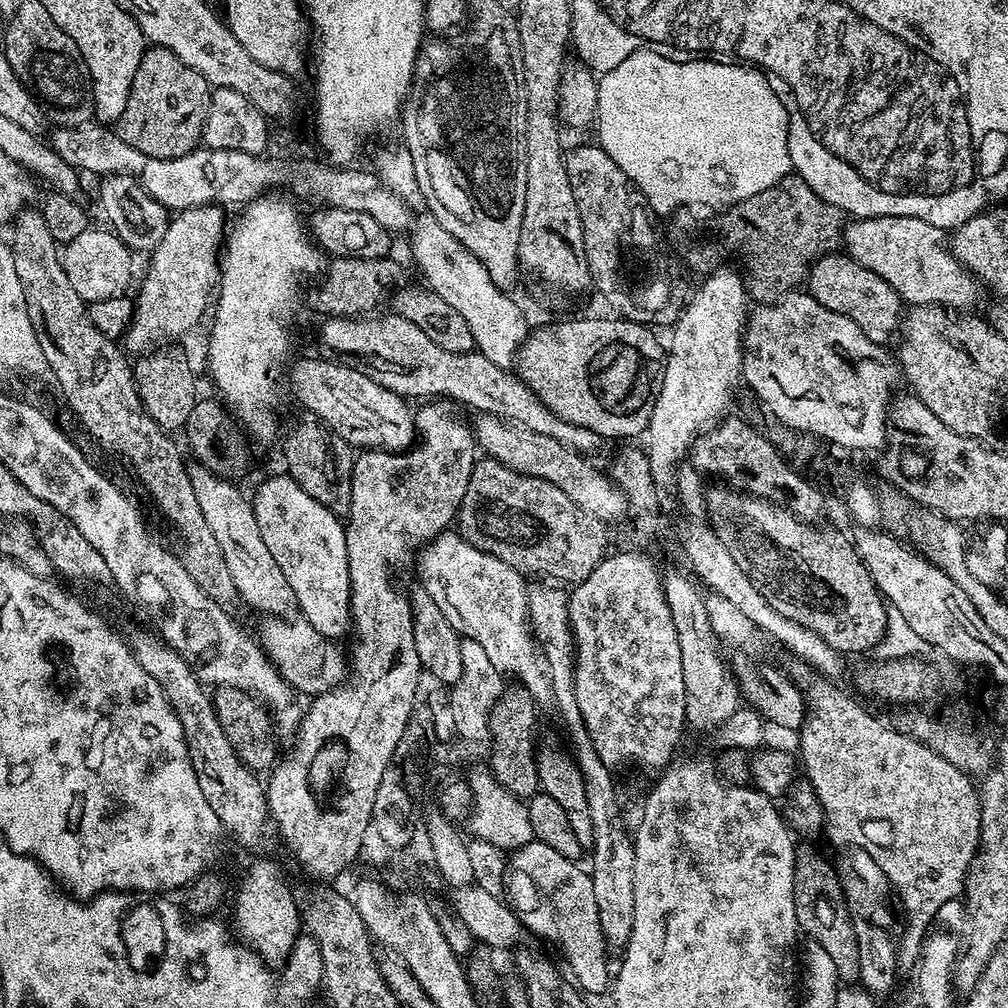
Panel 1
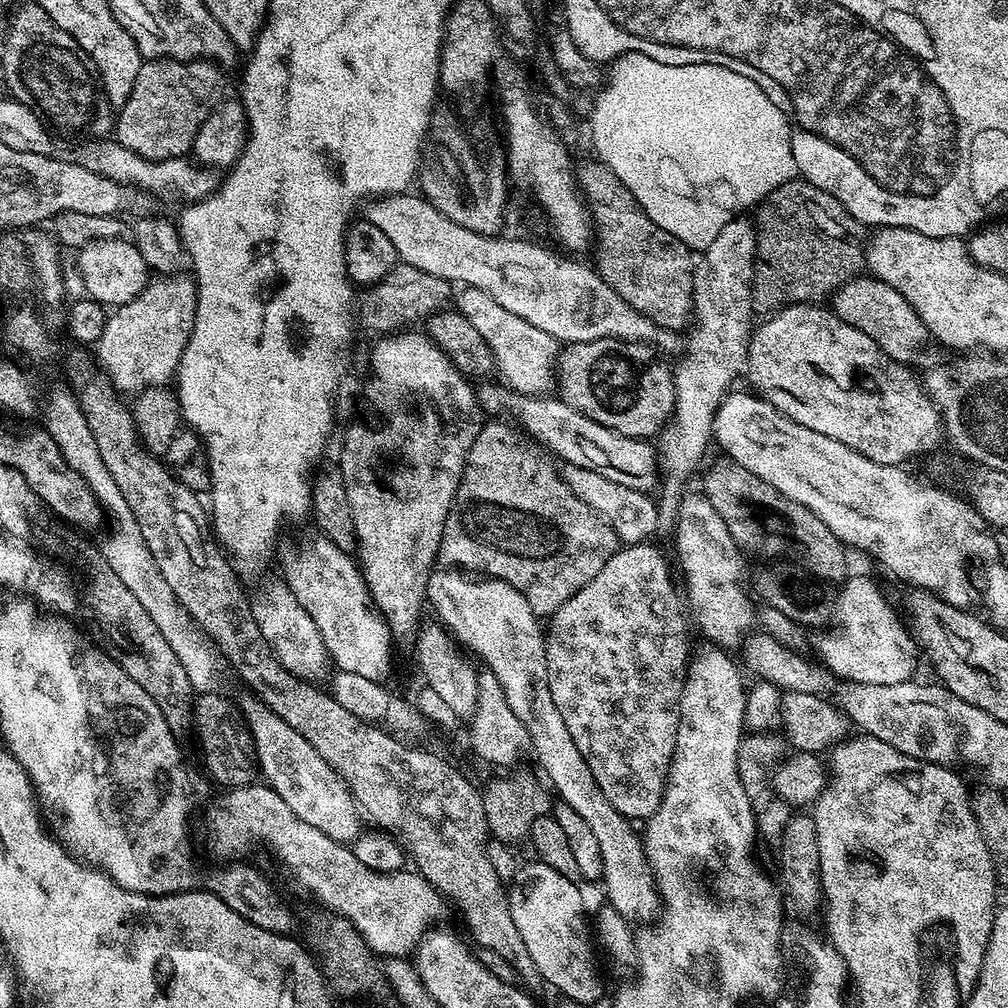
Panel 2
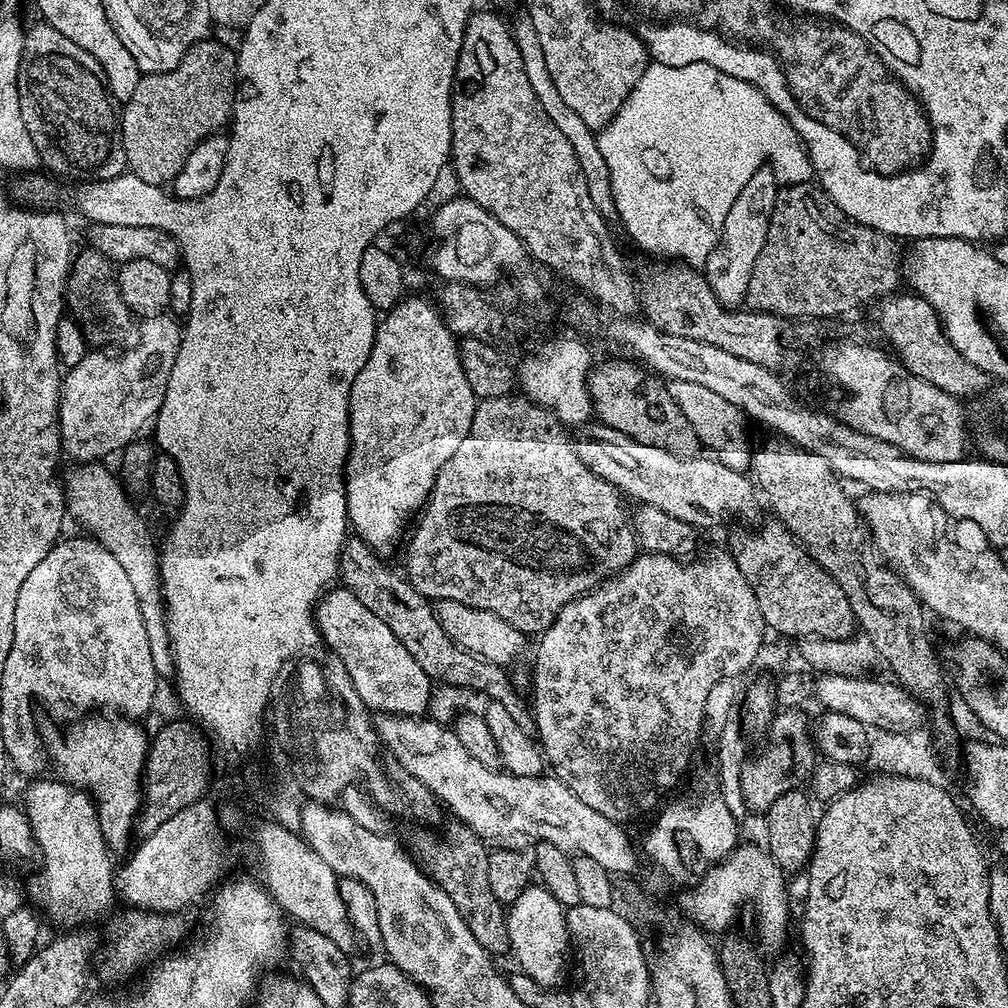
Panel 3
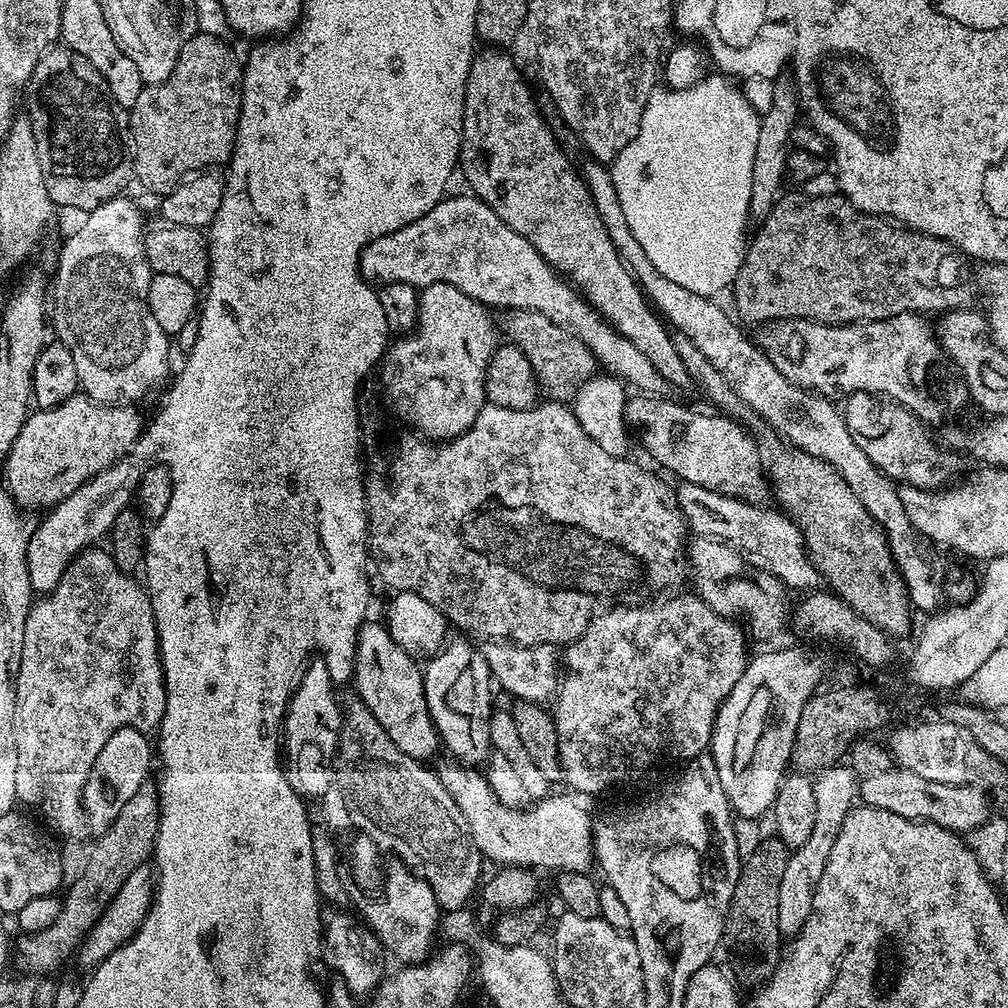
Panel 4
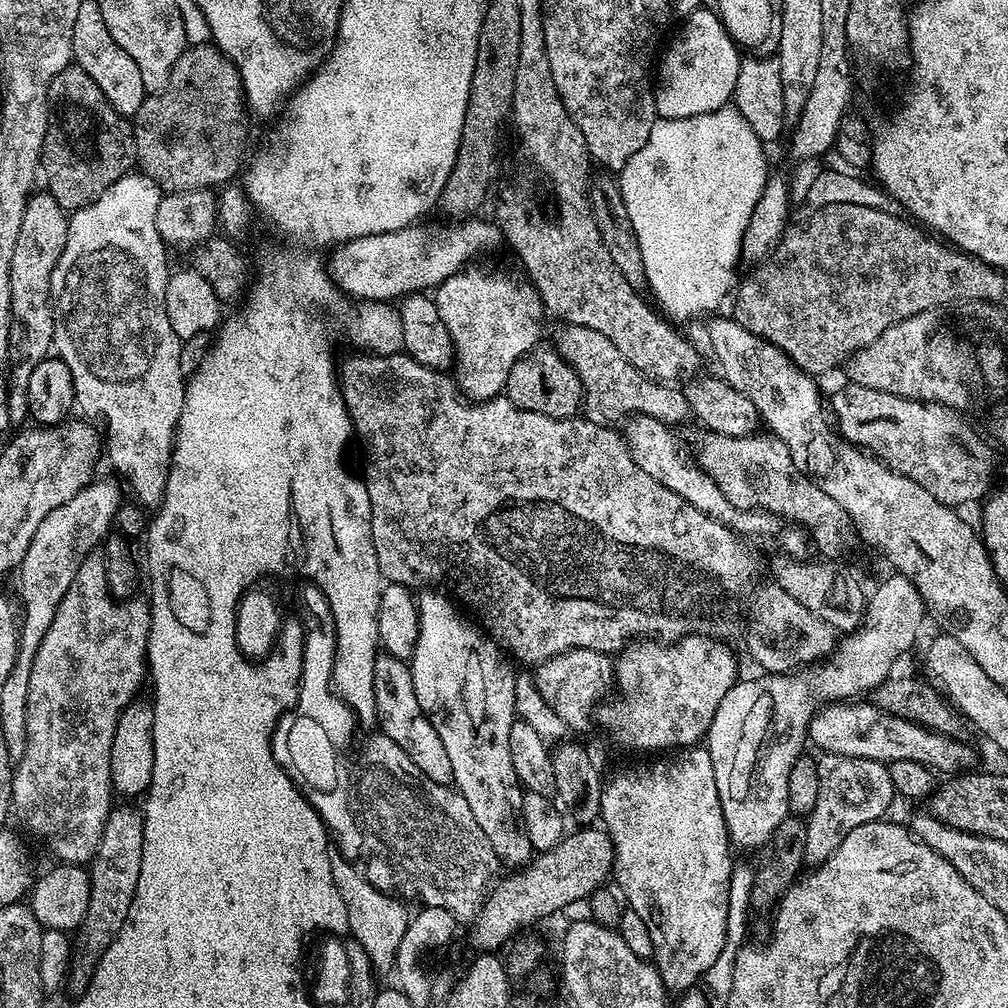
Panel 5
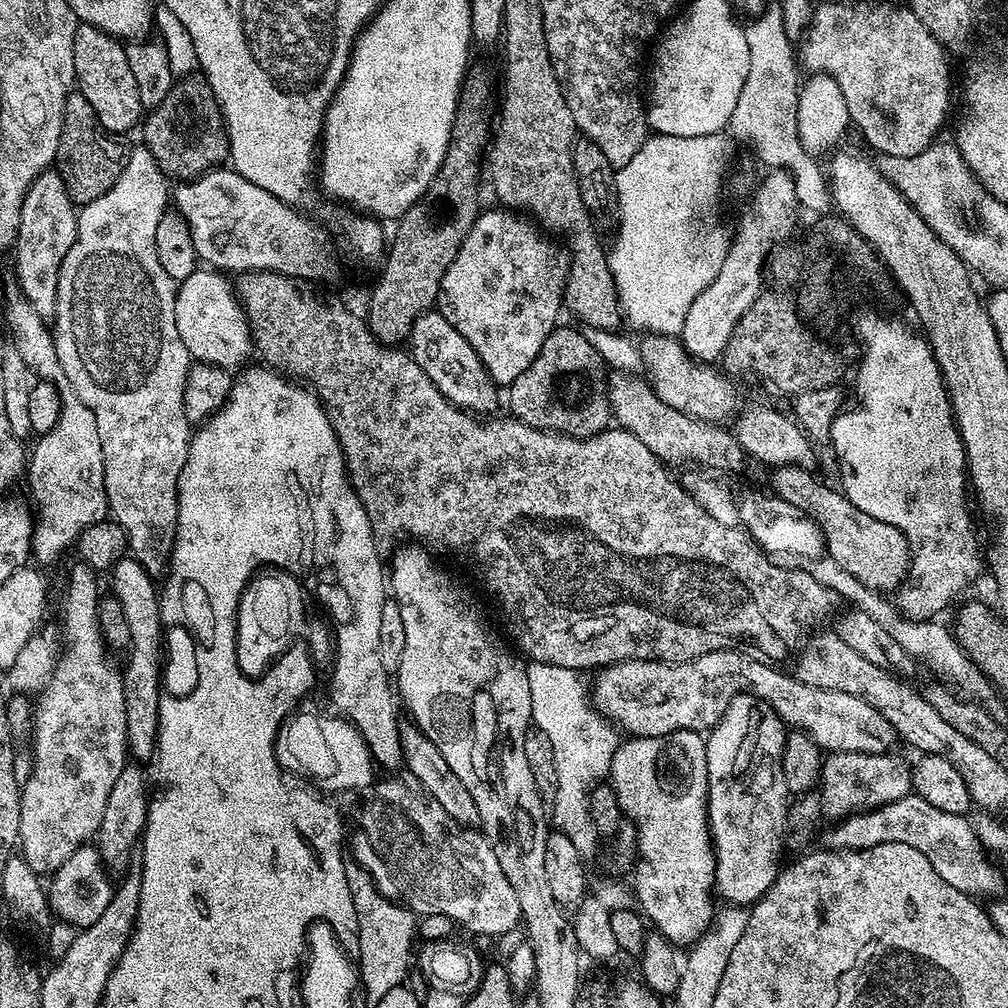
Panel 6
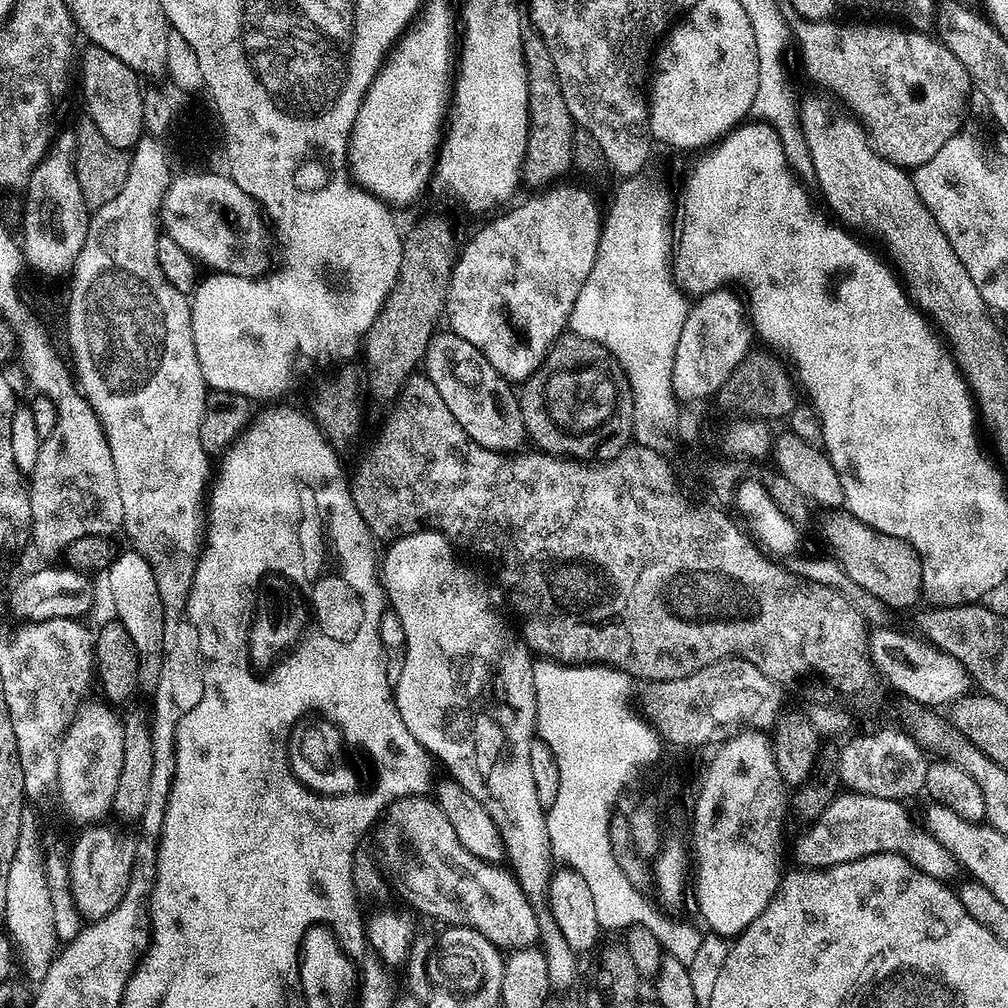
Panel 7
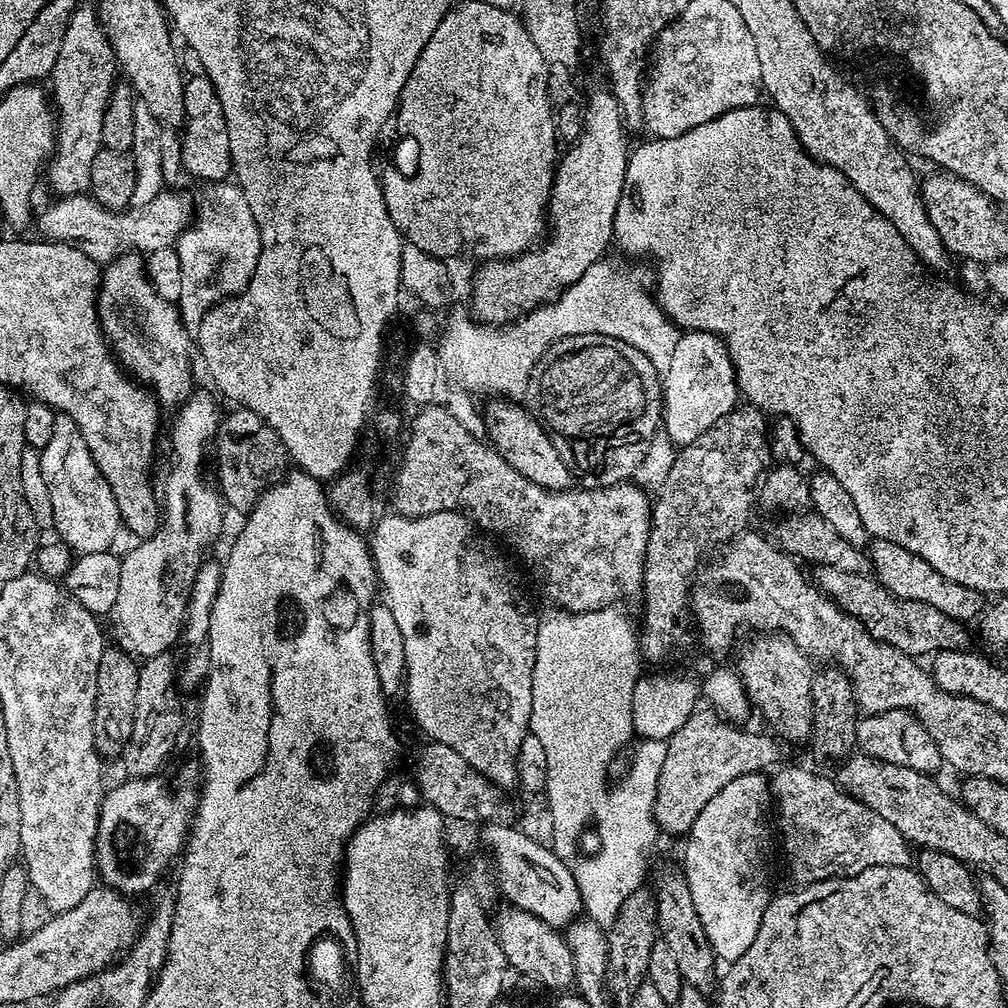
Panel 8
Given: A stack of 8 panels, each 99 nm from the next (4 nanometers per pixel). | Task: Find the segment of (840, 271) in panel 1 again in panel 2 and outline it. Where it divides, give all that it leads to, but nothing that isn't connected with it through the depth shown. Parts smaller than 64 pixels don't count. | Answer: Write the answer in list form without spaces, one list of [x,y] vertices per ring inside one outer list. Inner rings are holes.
[[[861,274],[852,280],[847,280],[830,297],[830,307],[842,322],[862,330],[866,338],[874,341],[879,348],[890,358],[894,358],[900,364],[916,366],[916,363],[924,356],[924,347],[930,344],[930,337],[922,318],[906,302],[894,286],[886,286],[886,282],[877,280],[871,274]]]

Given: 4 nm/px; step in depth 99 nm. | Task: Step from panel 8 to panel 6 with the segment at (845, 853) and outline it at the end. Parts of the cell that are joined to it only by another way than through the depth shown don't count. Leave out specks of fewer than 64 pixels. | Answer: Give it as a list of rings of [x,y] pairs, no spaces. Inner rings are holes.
[[[911,792],[893,804],[883,804],[881,808],[858,812],[855,816],[845,816],[843,820],[831,825],[832,829],[825,834],[824,840],[828,843],[825,845],[832,850],[859,850],[881,842],[906,842],[914,846],[914,850],[922,850],[922,854],[930,858],[934,870],[938,870],[938,874],[949,880],[958,890],[969,894],[1001,895],[1006,882],[1001,872],[988,862],[988,856],[976,836],[976,830],[968,820],[965,815],[944,812],[928,804],[923,797]]]

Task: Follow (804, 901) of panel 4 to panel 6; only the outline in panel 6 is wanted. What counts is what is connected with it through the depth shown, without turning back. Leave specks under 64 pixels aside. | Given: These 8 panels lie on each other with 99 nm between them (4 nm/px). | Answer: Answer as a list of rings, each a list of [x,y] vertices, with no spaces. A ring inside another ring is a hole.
[[[829,752],[824,756],[824,768],[820,772],[818,793],[821,798],[821,810],[829,821],[839,822],[845,816],[855,816],[858,812],[866,812],[881,808],[883,804],[893,804],[908,795],[912,789],[912,769],[909,761],[900,756],[892,756],[886,752]]]

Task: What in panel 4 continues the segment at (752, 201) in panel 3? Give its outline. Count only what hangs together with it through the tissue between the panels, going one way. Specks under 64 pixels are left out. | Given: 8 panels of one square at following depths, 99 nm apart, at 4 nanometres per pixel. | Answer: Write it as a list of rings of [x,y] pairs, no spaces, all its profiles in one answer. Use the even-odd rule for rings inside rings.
[[[788,78],[777,79],[774,84],[774,106],[770,106],[770,110],[762,114],[758,130],[758,146],[754,146],[754,166],[752,167],[750,206],[748,207],[749,213],[753,217],[768,216],[782,195],[780,183],[784,180],[784,171],[787,173],[790,168],[788,139],[792,136],[792,127],[796,124],[796,116],[798,120],[801,112],[795,83]]]

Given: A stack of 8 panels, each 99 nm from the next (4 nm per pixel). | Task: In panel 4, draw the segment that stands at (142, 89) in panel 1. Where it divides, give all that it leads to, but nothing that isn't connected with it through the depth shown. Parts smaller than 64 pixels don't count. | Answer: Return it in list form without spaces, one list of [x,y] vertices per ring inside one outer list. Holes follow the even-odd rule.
[[[197,31],[186,46],[182,46],[170,78],[157,84],[145,84],[142,94],[138,94],[138,102],[134,102],[128,117],[128,131],[132,171],[142,187],[167,194],[173,192],[189,174],[211,169],[211,164],[227,165],[232,159],[242,106],[244,69],[241,57],[232,53],[228,42],[225,37]]]

